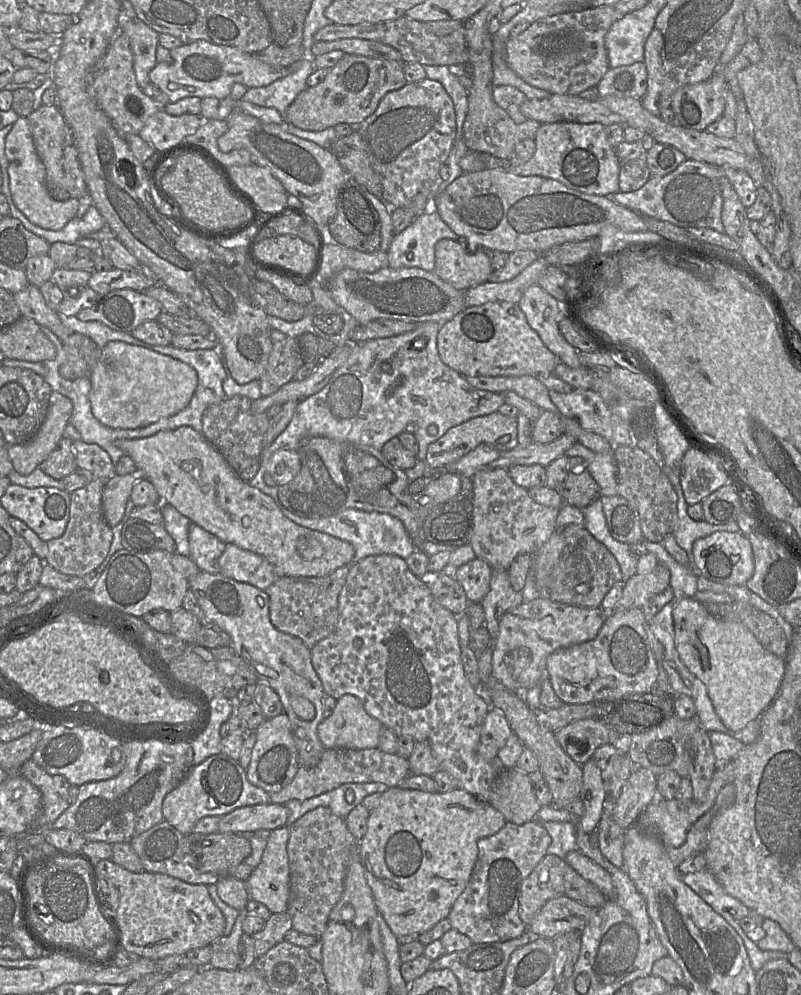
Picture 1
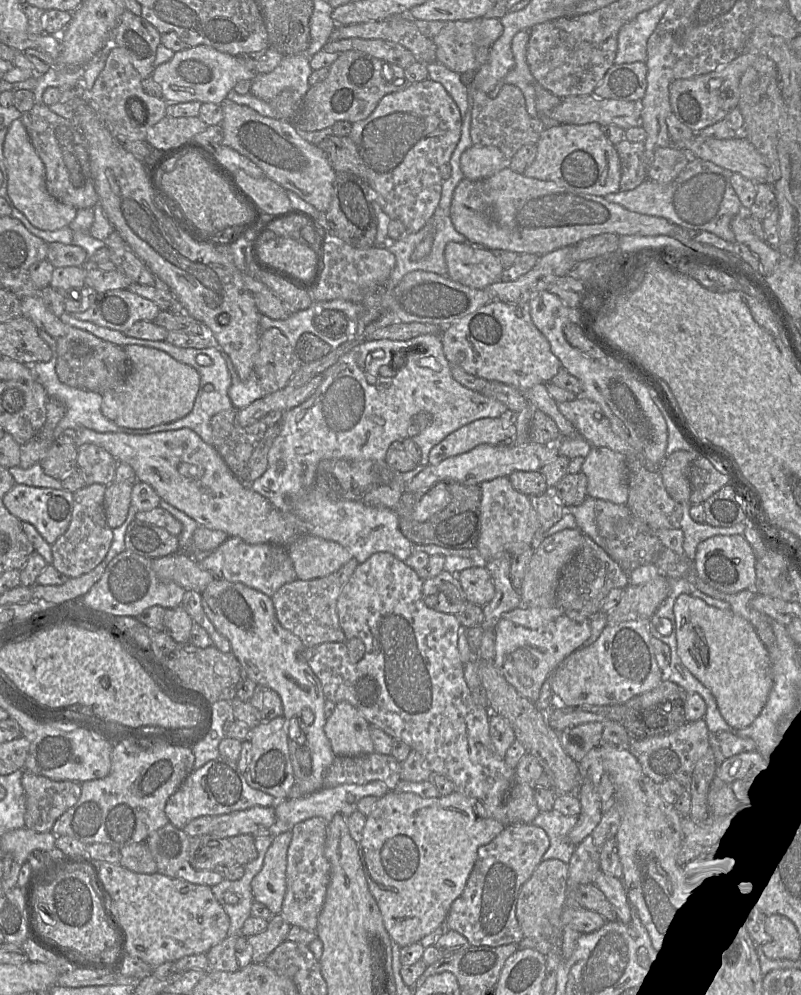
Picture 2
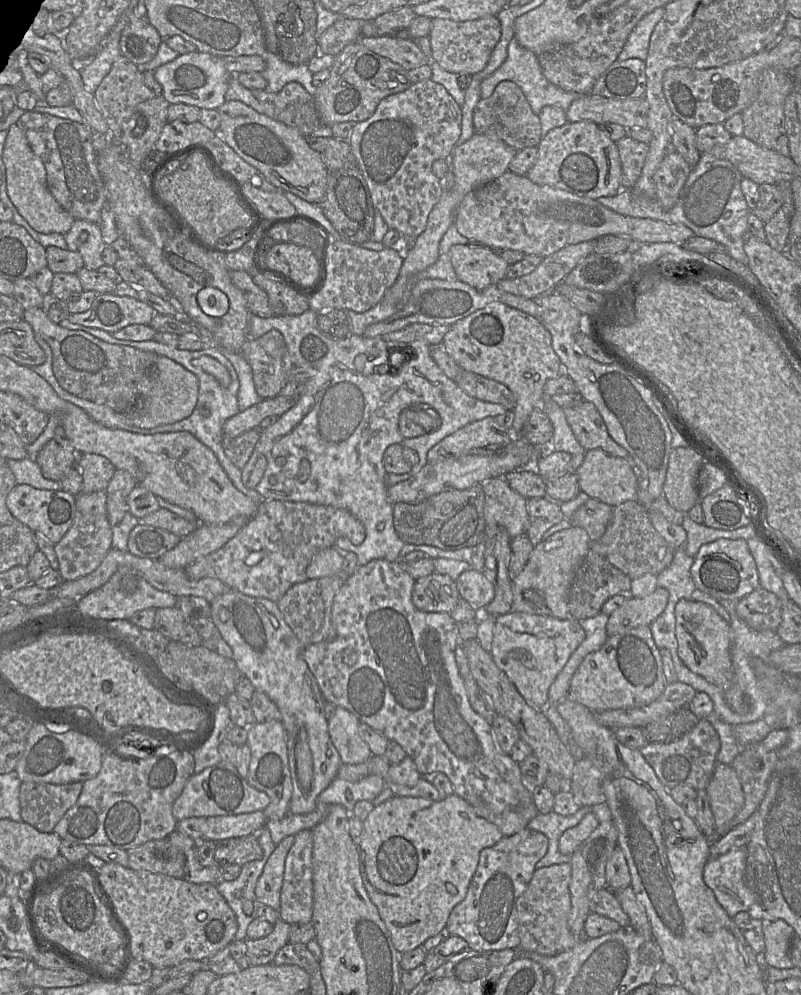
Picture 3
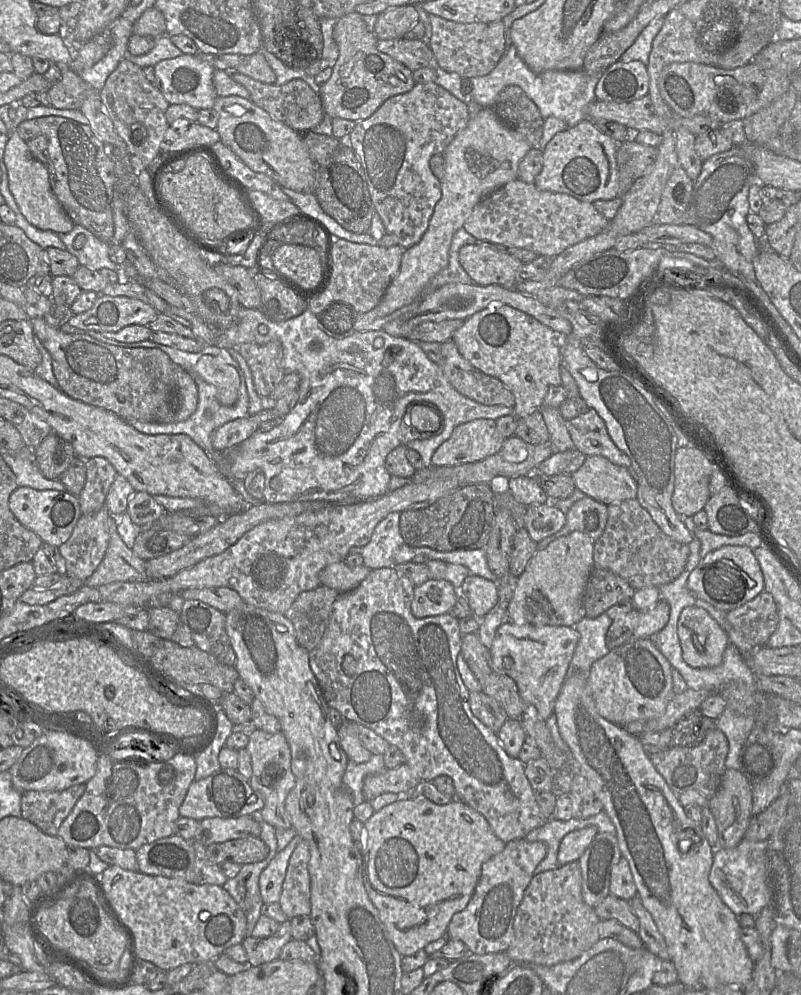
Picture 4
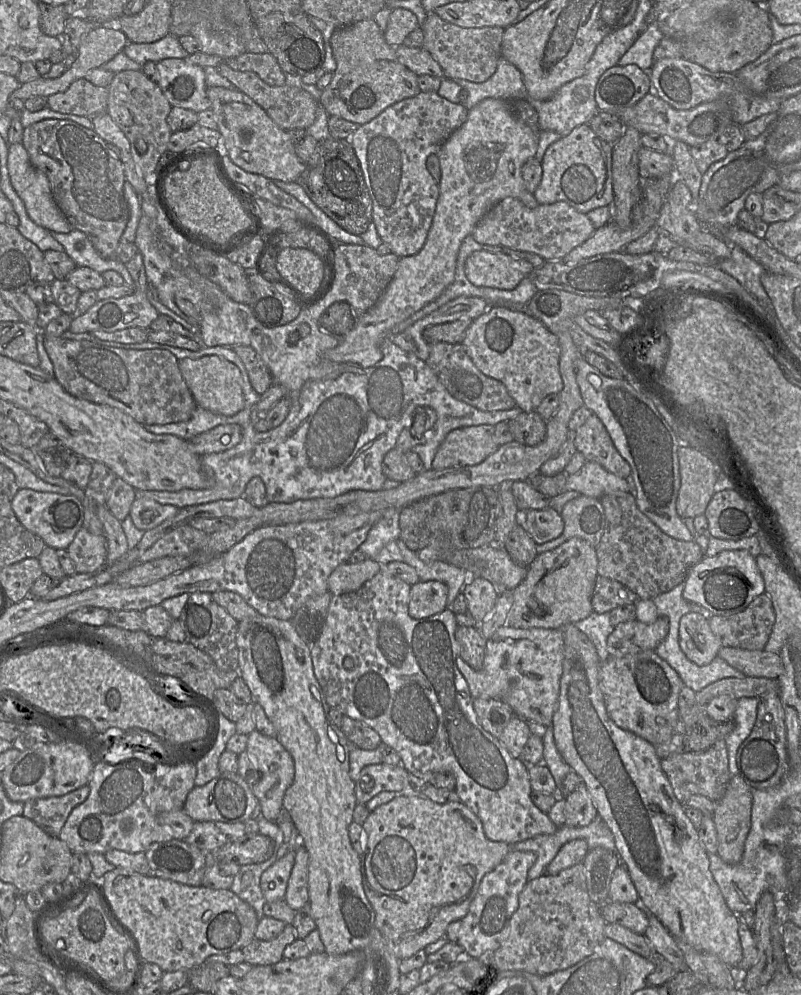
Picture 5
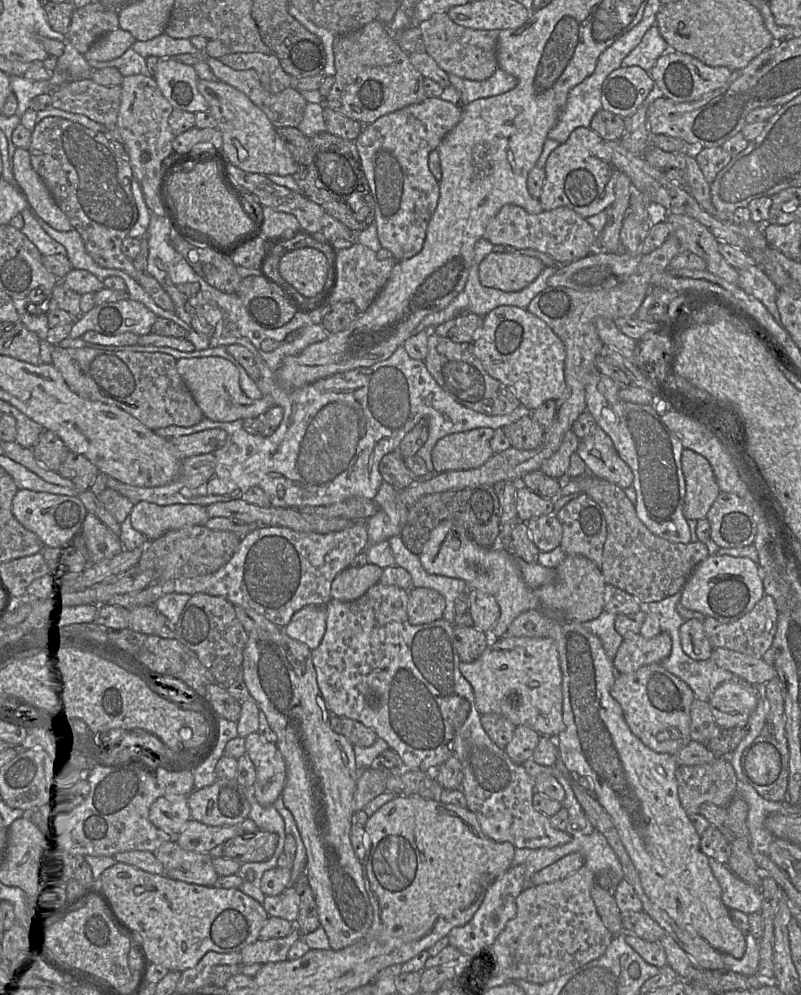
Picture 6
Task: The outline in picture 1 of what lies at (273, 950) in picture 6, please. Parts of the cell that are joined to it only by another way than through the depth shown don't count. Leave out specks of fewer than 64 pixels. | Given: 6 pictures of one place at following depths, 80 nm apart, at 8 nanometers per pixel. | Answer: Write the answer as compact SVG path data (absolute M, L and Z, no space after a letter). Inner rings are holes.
M288 912L273 914L266 920L263 930L252 935L255 957L261 957L272 947L284 940L285 934L292 929L292 920Z

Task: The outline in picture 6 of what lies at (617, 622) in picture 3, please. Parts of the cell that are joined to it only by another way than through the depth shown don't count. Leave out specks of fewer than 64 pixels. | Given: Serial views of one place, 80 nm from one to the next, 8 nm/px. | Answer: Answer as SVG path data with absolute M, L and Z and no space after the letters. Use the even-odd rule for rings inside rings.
M666 632L647 639L640 633L623 636L613 665L617 674L629 674L642 666L661 663L671 653L671 637Z

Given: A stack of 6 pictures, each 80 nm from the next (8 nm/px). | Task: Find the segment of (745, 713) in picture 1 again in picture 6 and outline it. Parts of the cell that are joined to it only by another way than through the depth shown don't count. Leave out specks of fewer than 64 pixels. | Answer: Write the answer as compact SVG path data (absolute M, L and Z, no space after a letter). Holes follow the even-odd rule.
M688 619L679 631L681 646L686 655L696 661L710 658L714 648L705 635L701 621Z

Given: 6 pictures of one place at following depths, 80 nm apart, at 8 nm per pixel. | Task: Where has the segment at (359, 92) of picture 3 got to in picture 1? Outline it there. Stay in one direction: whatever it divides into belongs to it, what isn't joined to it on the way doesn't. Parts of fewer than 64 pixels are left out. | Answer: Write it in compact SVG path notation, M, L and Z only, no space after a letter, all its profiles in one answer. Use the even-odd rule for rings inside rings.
M345 54L345 56L328 71L325 79L314 87L307 87L299 93L285 114L285 121L305 131L322 131L334 128L338 124L358 126L377 109L381 99L394 90L407 84L403 72L403 62L372 57Z

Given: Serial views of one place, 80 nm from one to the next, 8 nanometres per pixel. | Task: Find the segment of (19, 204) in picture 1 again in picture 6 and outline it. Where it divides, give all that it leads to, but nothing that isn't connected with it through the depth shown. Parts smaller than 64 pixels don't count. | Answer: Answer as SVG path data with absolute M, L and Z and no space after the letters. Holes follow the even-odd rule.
M16 148L13 155L12 172L17 185L37 217L57 231L67 232L74 229L33 169L27 149Z

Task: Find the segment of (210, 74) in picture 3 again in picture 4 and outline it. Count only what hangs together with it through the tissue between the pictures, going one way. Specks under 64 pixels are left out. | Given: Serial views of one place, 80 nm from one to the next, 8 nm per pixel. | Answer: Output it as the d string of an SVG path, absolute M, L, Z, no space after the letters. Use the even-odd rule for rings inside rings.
M182 54L173 59L162 60L154 66L154 72L160 81L160 91L171 104L187 104L196 110L212 109L217 93L213 86L212 76L215 69L197 55Z

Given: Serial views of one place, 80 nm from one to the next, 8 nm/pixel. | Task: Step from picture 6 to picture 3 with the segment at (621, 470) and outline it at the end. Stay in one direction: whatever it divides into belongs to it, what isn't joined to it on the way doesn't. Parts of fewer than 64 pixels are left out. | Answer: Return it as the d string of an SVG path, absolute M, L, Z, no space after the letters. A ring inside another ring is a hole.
M584 400L578 406L563 410L577 441L585 451L602 449L611 456L630 460L629 453L609 435L605 422L593 403Z

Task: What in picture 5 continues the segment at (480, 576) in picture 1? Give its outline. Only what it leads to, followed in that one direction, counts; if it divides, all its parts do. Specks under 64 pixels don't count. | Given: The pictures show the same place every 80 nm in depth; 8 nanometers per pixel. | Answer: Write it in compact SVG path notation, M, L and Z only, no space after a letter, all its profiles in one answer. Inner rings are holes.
M472 576L462 590L467 600L467 609L477 622L481 623L494 608L499 593L488 580Z

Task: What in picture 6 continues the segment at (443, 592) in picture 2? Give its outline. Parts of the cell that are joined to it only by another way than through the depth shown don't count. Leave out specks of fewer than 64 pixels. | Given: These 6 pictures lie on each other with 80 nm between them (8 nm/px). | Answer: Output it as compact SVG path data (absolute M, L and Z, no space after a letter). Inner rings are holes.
M412 588L409 590L408 620L412 625L431 623L443 618L445 599L436 590Z

